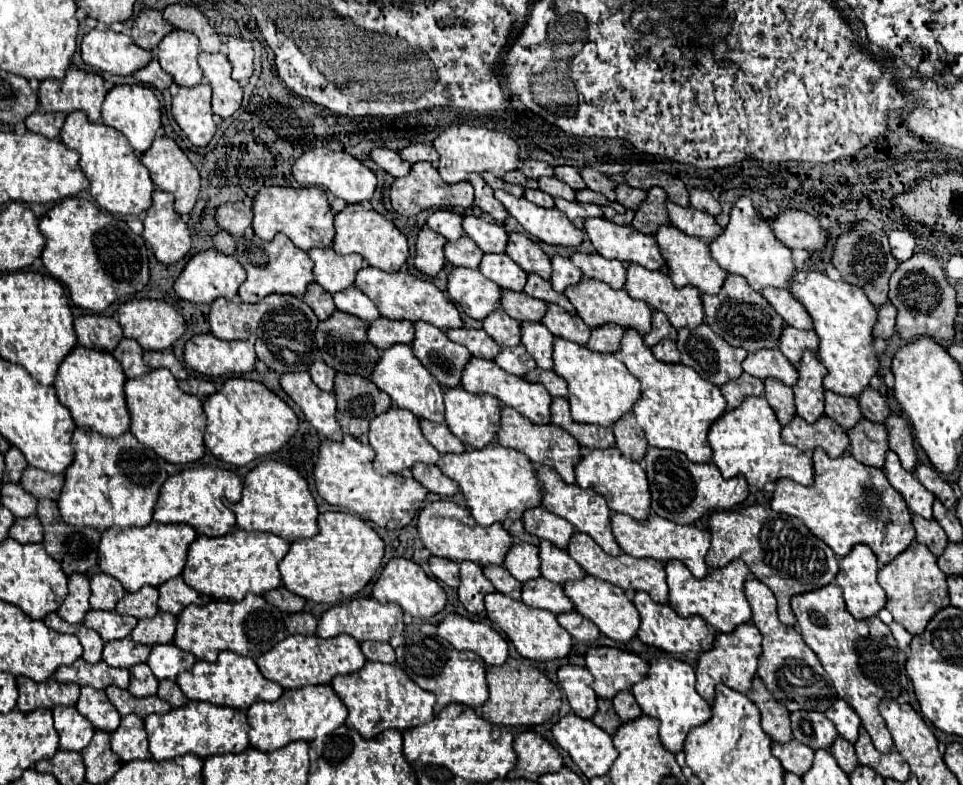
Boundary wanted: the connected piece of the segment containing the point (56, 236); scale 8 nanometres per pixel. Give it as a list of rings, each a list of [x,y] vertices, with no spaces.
[[[82,198],[62,200],[40,220],[40,232],[46,236],[46,248],[42,252],[42,262],[46,270],[50,272],[50,276],[54,276],[64,286],[68,286],[72,302],[80,308],[100,314],[116,300],[122,300],[126,296],[140,292],[150,280],[148,248],[144,238],[134,234],[124,220],[114,218],[112,214],[98,208],[90,200],[82,200]]]

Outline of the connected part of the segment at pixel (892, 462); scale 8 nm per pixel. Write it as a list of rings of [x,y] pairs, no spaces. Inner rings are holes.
[[[894,452],[886,454],[884,472],[886,472],[886,478],[890,480],[890,484],[902,494],[908,508],[918,516],[932,520],[934,496],[930,492],[926,492],[926,488],[922,488],[920,480],[914,474],[910,474],[902,468],[902,464]]]

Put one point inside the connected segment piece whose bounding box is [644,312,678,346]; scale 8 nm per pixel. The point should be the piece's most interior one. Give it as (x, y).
(661, 329)

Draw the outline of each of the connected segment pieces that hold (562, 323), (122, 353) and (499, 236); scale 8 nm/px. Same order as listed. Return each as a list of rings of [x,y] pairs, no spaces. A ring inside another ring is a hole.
[[[550,304],[542,324],[556,338],[566,338],[566,340],[582,344],[582,346],[586,346],[586,340],[590,338],[590,328],[578,316],[570,316],[564,308],[558,308],[556,304]]]
[[[122,338],[118,348],[112,354],[122,364],[124,374],[128,378],[140,378],[150,372],[150,366],[142,360],[142,354],[144,354],[142,346],[132,338]]]
[[[464,216],[464,232],[480,246],[482,252],[506,252],[508,234],[498,224],[474,216]]]

